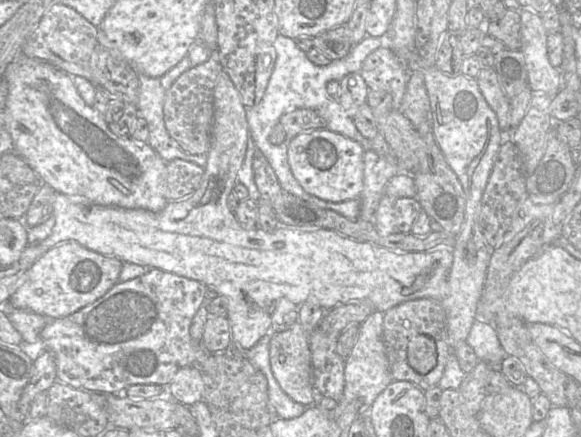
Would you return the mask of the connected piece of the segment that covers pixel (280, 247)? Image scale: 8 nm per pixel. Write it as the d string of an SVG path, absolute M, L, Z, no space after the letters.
M222 70L217 78L214 88L214 120L212 124L211 146L207 153L207 163L199 188L188 198L177 201L169 201L165 208L153 213L143 209L122 209L118 207L106 207L89 203L83 197L70 197L62 193L55 194L53 205L53 217L55 223L49 237L37 244L27 245L21 254L19 262L29 262L31 266L42 254L65 241L75 241L90 251L101 253L100 255L114 257L121 262L133 263L147 268L157 268L162 271L170 272L189 279L197 280L205 286L212 286L218 295L223 295L228 300L227 318L231 325L232 342L238 343L244 349L252 348L264 335L271 331L272 314L276 302L281 298L287 298L296 305L301 305L305 301L310 301L321 306L324 310L331 310L337 305L345 304L351 300L370 299L377 311L385 313L389 309L410 300L420 298L432 298L441 301L447 295L447 281L451 266L453 264L453 247L438 245L433 251L410 252L393 251L382 246L367 242L357 242L353 239L343 236L336 231L327 229L316 229L305 231L295 226L279 225L274 231L266 232L262 229L245 230L238 223L234 213L227 207L227 197L233 192L237 183L237 173L243 163L247 148L248 124L245 114L245 106L241 102L240 95L236 90L228 74Z

